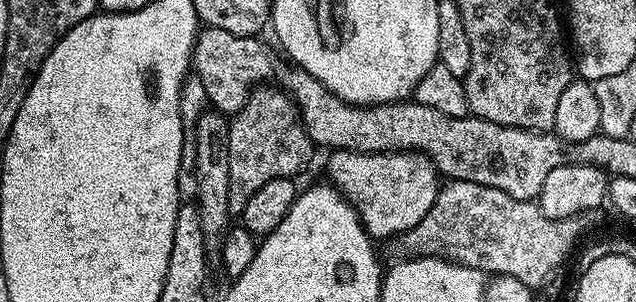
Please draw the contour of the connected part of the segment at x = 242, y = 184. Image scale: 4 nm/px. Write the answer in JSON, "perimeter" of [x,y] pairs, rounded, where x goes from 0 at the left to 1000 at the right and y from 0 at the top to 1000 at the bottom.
{"perimeter":[[[443,295],[396,298],[388,344],[360,407],[360,705],[381,715],[385,679],[410,613],[437,593],[464,593],[489,540],[498,490],[470,394],[470,358]]]}

